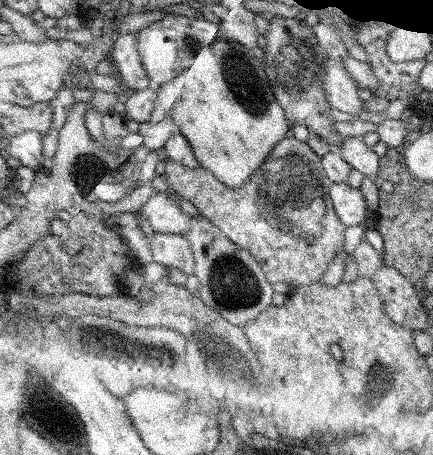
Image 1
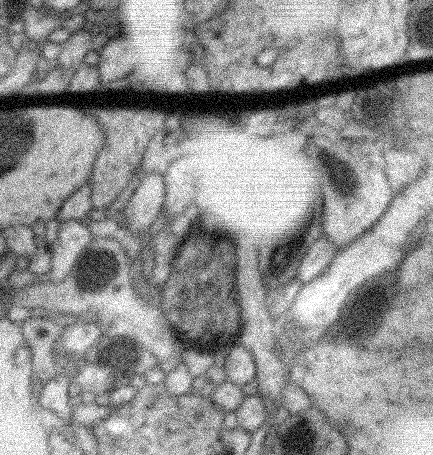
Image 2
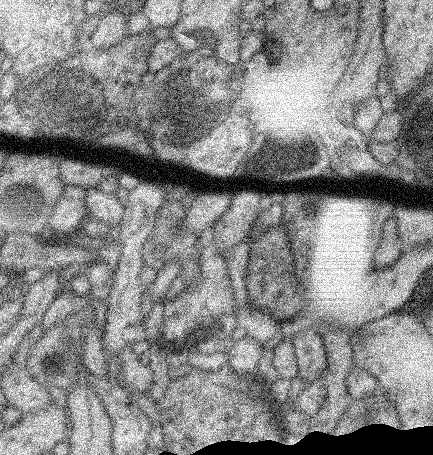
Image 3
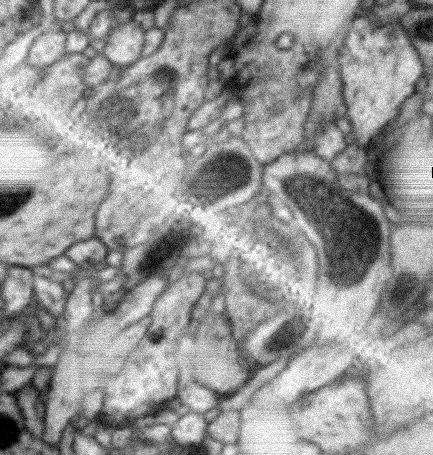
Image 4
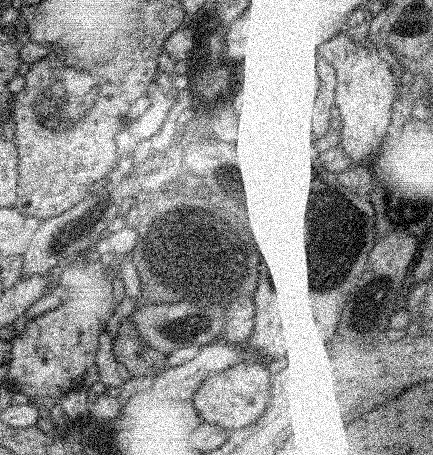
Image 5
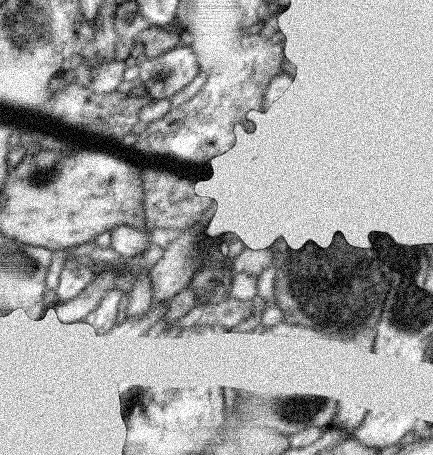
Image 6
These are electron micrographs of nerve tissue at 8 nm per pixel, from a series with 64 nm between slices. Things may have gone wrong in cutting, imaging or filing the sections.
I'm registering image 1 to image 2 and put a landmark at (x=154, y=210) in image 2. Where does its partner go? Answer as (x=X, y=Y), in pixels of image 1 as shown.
(x=148, y=216)

